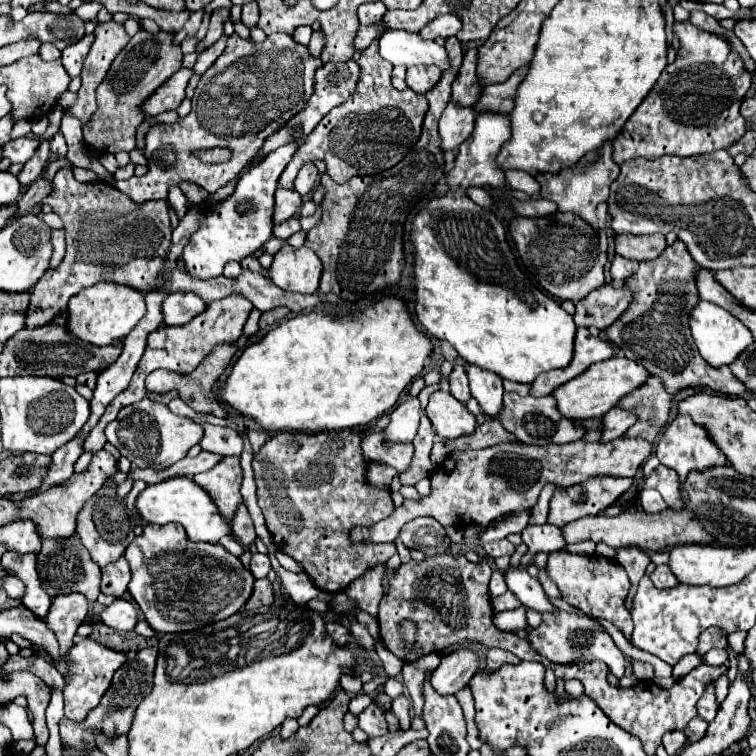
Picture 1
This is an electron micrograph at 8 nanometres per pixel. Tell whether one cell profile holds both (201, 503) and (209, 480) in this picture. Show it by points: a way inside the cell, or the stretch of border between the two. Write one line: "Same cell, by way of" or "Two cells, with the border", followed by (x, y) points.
Two cells, with the border (192, 478), (194, 483), (202, 487), (212, 498), (224, 521), (231, 526)

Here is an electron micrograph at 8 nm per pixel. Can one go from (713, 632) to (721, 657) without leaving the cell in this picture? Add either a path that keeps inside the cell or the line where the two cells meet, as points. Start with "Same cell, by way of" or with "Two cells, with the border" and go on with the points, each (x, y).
Two cells, with the border (702, 658), (704, 657), (704, 655), (706, 655), (706, 653), (708, 653), (708, 651), (713, 650), (713, 648), (726, 649)

